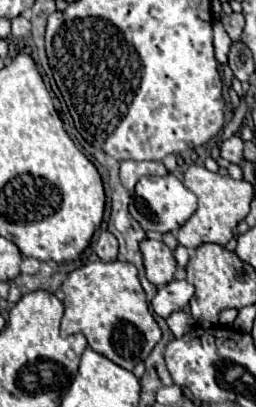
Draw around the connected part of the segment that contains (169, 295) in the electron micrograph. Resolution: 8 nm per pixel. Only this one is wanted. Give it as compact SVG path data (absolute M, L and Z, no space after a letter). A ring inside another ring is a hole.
M172 280L170 284L162 286L156 296L152 298L152 308L158 316L168 318L176 310L188 308L190 298L194 296L194 286L186 280Z

